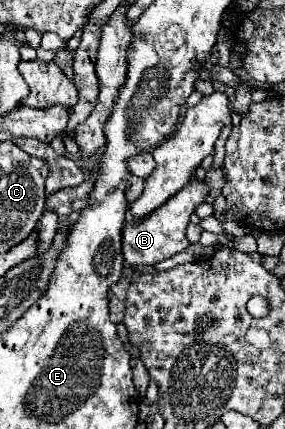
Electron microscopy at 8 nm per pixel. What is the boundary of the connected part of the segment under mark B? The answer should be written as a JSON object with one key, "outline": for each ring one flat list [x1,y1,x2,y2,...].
{"outline":[[192,182,184,186,178,194,174,194,168,202,164,202,160,208,156,208,152,214,146,214,140,220,126,220,122,230,122,254,124,254,124,266,154,266,182,250,190,244,186,238,186,226,190,222,190,214,198,204,204,202,208,194,208,188,204,182]]}

